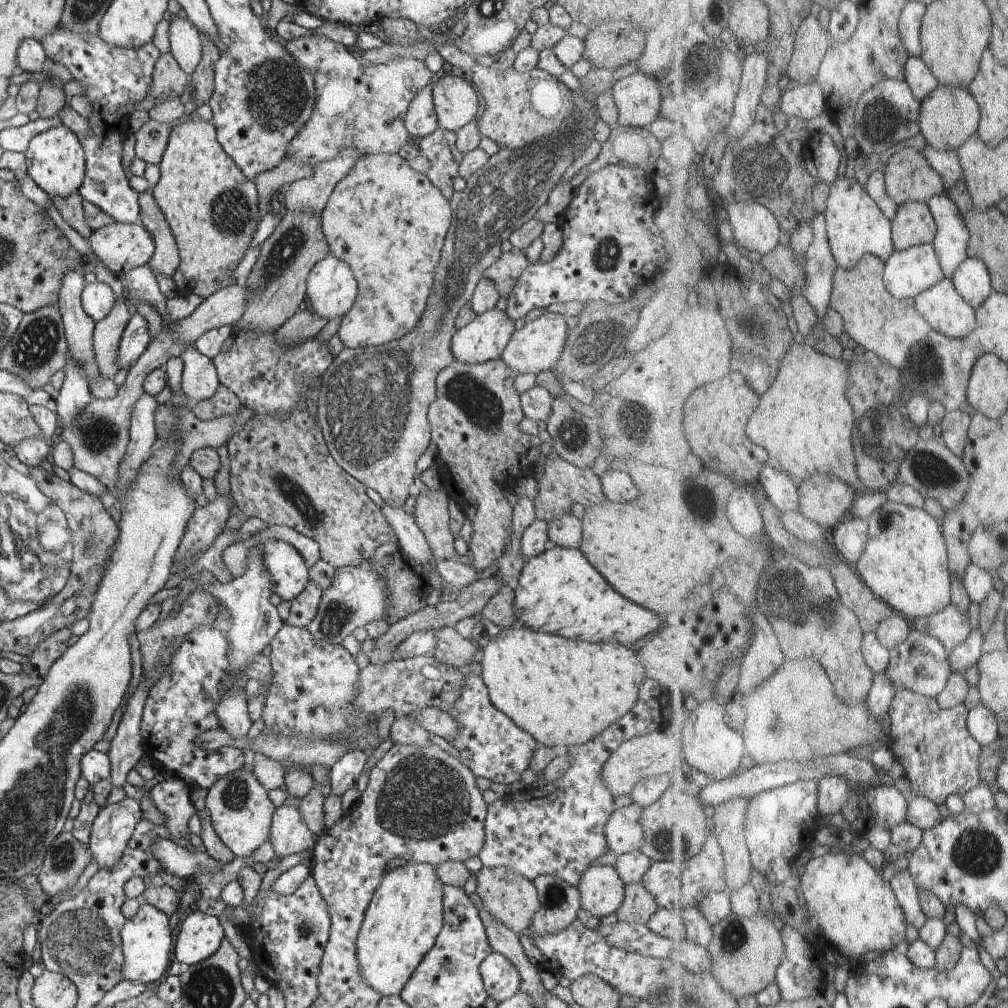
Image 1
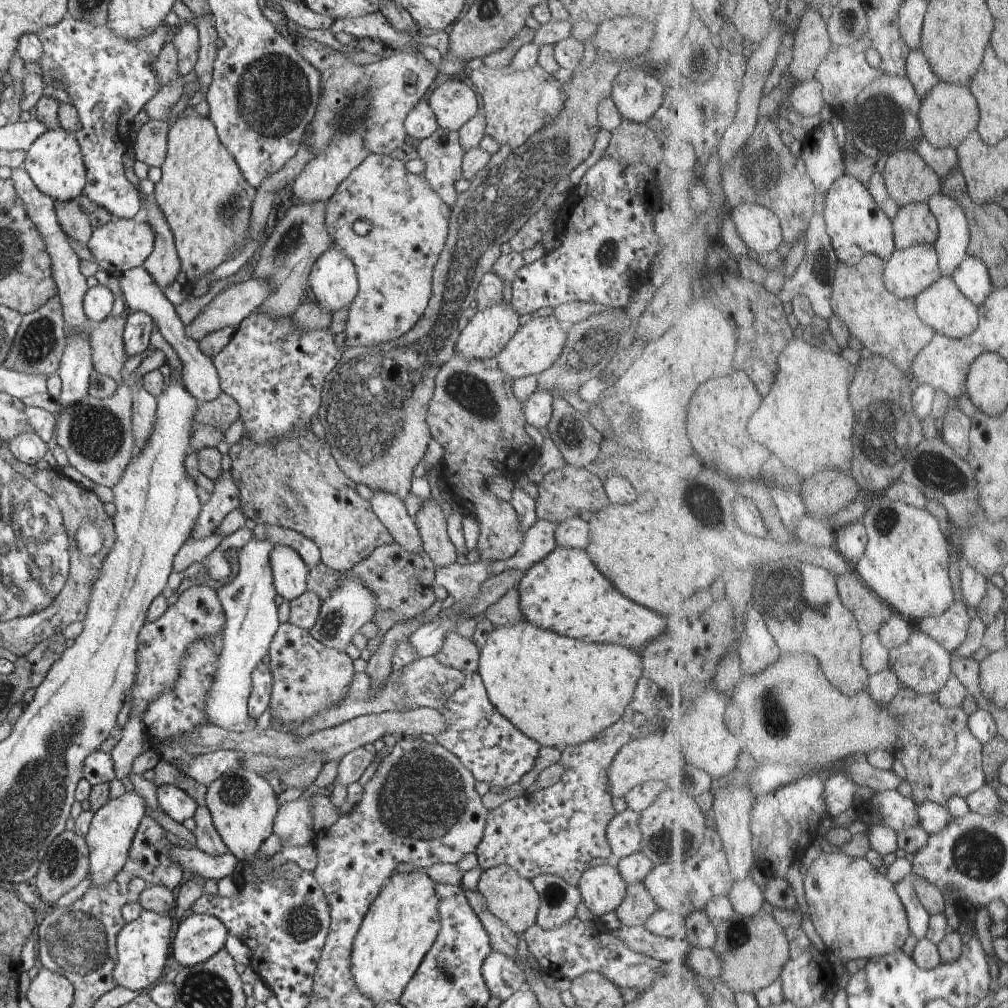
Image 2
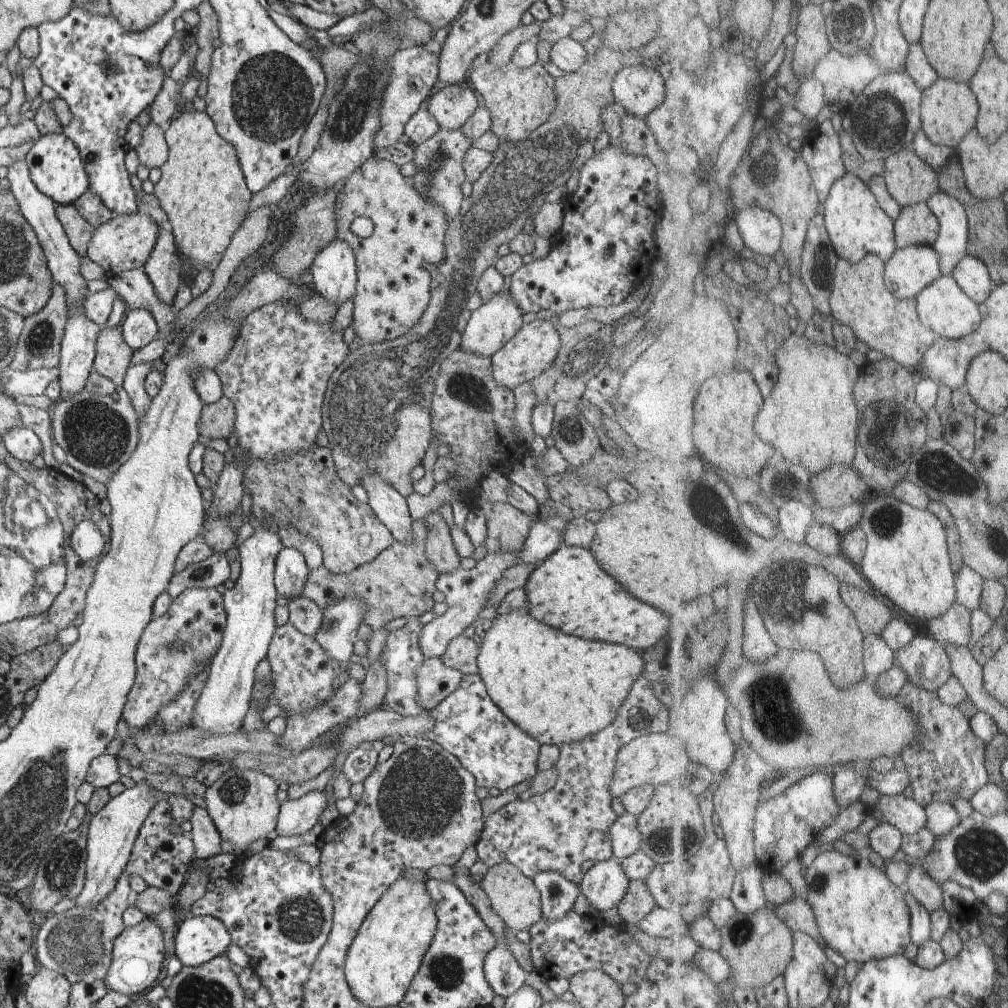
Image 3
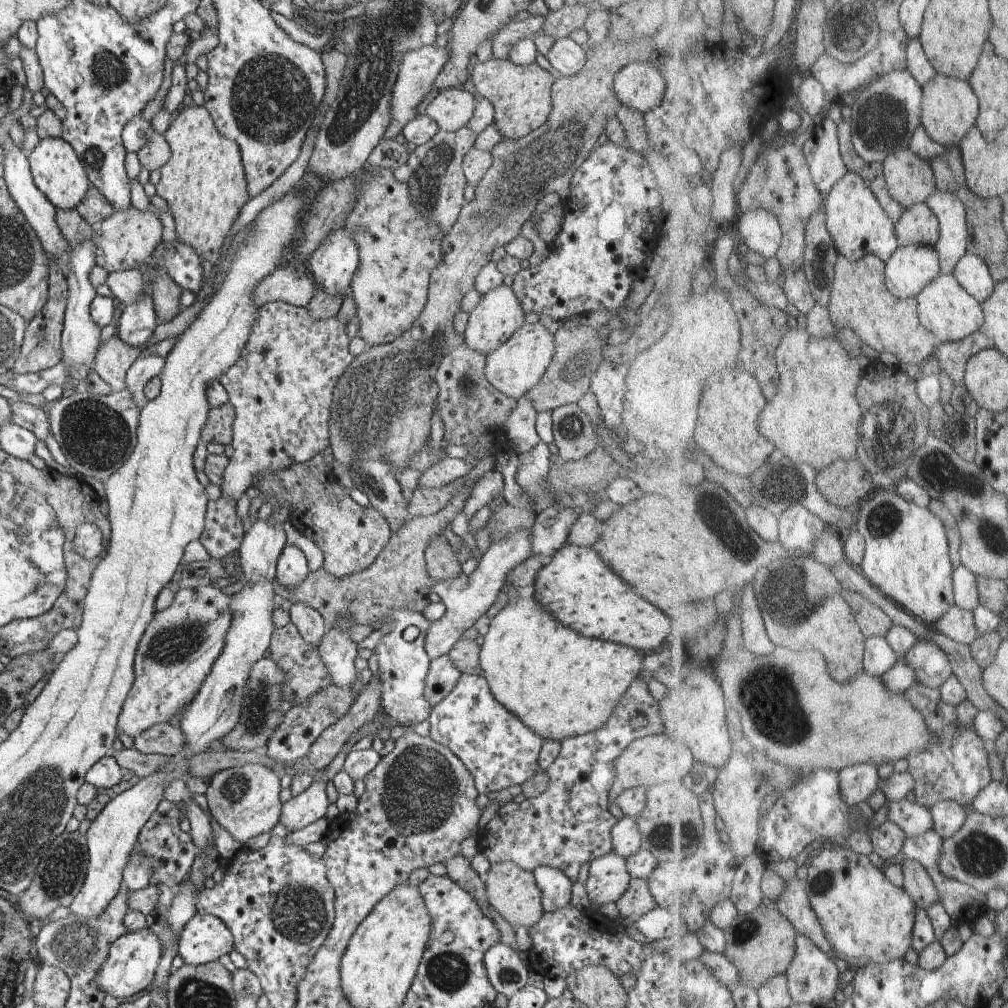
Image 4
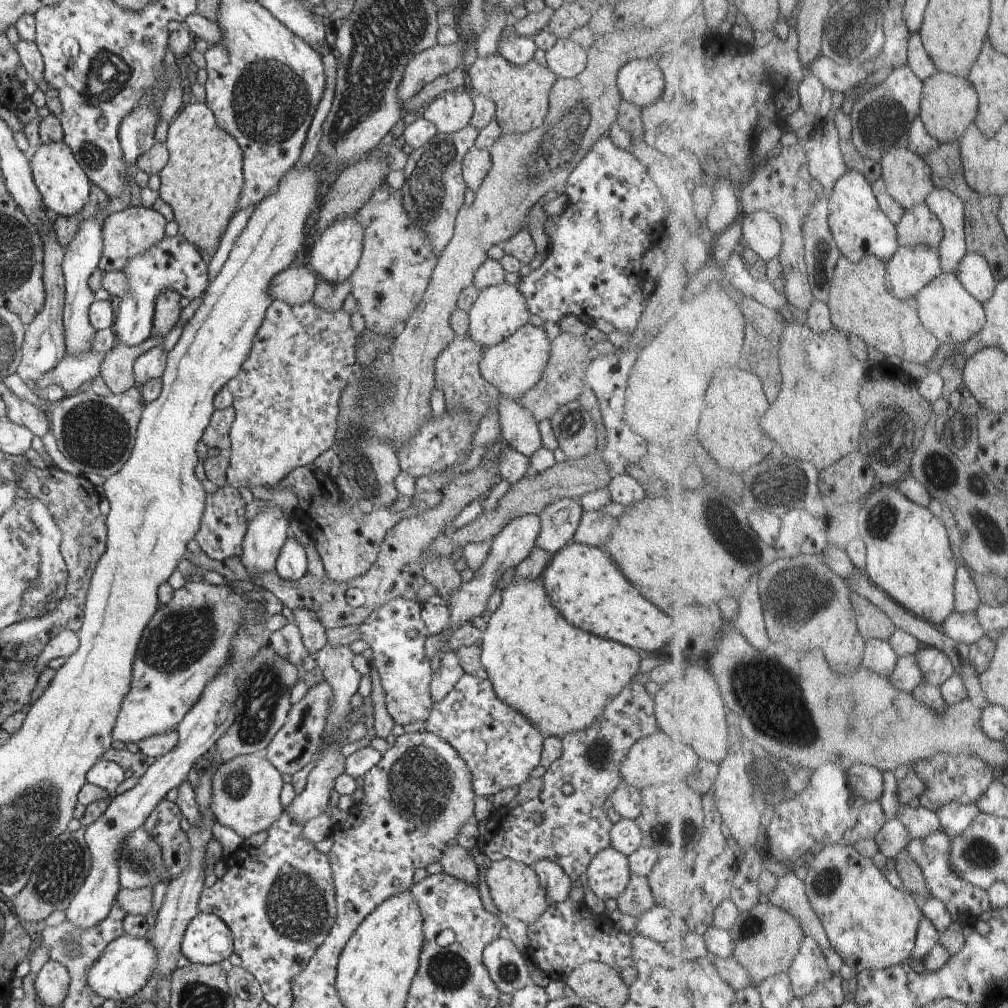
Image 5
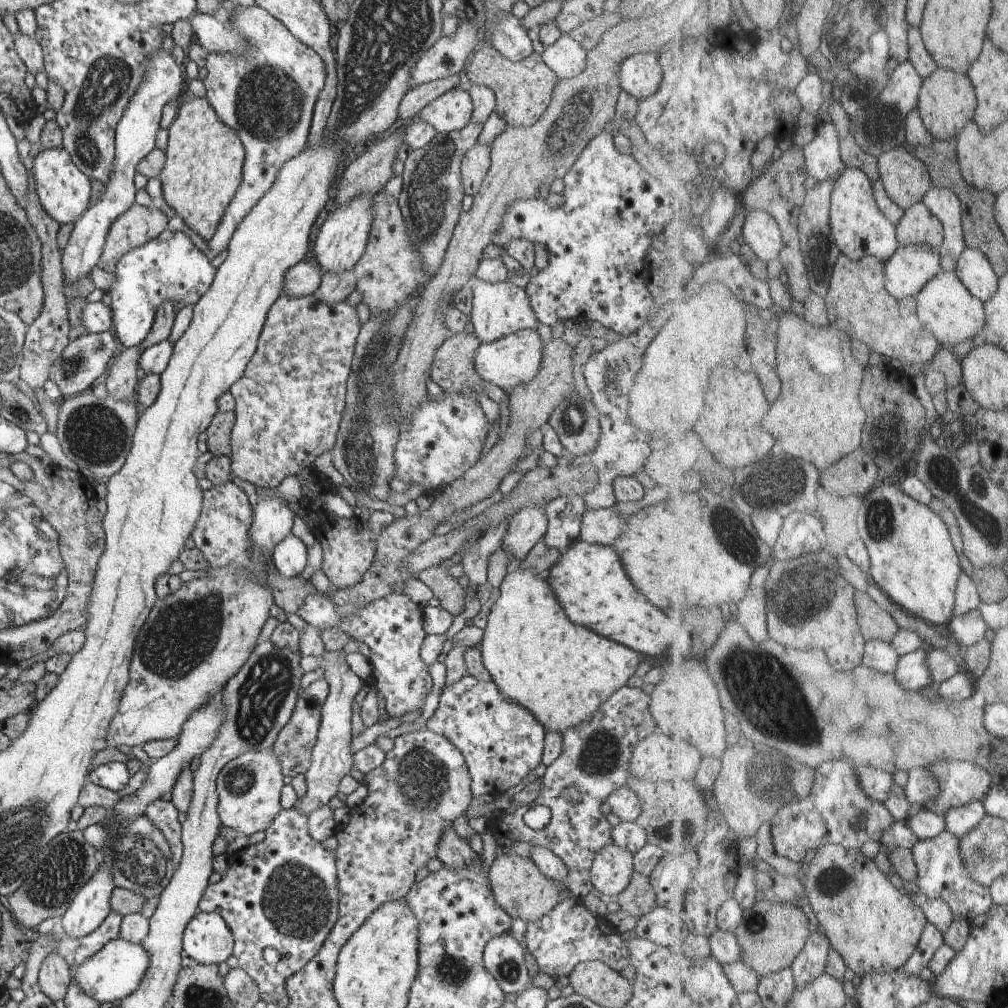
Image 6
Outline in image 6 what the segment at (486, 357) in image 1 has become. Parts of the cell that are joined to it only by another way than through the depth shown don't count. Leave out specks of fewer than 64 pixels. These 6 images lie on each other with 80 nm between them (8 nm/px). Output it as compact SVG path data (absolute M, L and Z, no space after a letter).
M474 276L469 284L474 290L473 309L469 317L474 336L481 343L491 343L518 329L536 328L537 316L529 305L526 291L510 282L489 283Z

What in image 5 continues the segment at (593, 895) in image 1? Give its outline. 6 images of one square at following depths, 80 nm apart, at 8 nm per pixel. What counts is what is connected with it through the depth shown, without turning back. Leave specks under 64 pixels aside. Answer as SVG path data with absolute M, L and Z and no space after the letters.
M611 846L590 861L587 875L592 892L605 902L622 894L632 874L628 857Z

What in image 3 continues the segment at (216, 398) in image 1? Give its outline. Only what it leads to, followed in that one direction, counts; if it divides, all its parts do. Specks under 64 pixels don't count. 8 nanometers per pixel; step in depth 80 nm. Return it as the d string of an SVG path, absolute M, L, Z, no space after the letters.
M226 395L215 403L204 405L199 420L202 441L206 443L215 438L227 440L234 431L235 418L234 403Z

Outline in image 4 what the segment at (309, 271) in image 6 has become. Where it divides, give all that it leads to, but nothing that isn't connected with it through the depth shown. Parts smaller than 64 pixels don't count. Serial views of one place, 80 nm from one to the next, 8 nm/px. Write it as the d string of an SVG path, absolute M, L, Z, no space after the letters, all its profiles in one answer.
M283 265L258 282L253 290L253 301L256 307L272 301L306 307L315 291L314 279L305 268Z

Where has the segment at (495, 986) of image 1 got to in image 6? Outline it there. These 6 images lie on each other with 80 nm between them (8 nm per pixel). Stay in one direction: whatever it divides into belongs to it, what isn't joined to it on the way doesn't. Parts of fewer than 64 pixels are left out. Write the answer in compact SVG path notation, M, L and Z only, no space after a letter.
M502 932L485 944L483 966L505 993L522 992L531 984L532 978L524 965L526 951L509 932Z

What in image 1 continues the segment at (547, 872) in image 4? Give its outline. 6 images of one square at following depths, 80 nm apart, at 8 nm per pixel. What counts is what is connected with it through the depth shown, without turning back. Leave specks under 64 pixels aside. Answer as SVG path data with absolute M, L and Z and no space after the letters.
M540 875L533 883L541 908L525 933L534 940L534 937L555 935L568 928L577 919L582 904L578 888L557 876Z

